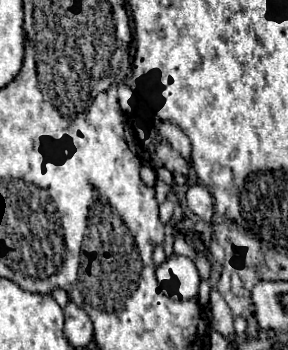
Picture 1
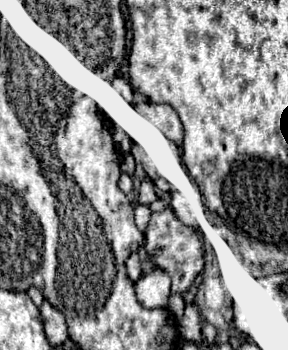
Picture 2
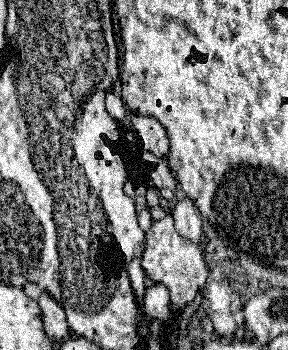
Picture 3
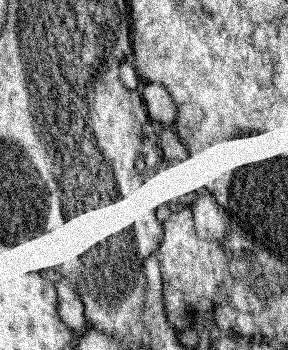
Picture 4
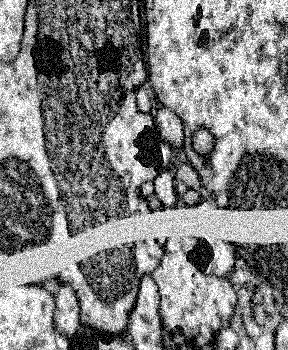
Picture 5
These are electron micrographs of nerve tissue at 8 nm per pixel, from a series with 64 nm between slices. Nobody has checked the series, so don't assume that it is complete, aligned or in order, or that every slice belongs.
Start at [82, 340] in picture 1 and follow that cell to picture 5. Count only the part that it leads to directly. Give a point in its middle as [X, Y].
[67, 308]

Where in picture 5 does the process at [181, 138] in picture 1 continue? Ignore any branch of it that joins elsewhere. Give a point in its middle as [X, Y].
[170, 128]

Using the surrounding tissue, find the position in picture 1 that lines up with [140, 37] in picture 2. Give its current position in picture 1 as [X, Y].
[146, 47]

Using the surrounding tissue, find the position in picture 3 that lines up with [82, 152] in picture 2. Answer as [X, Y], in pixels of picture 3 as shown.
[88, 150]

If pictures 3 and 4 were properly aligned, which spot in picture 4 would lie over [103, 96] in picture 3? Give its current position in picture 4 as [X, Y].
[114, 65]

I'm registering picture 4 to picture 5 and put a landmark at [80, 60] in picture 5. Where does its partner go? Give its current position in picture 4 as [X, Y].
[61, 35]

